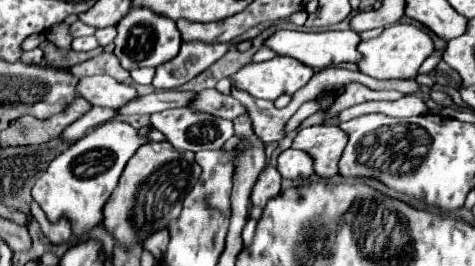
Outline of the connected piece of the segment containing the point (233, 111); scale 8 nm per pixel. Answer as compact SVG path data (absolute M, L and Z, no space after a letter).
M204 89L196 93L196 99L190 101L186 107L190 107L192 111L206 111L226 119L236 119L238 115L246 113L246 109L232 95L224 95L218 89Z

